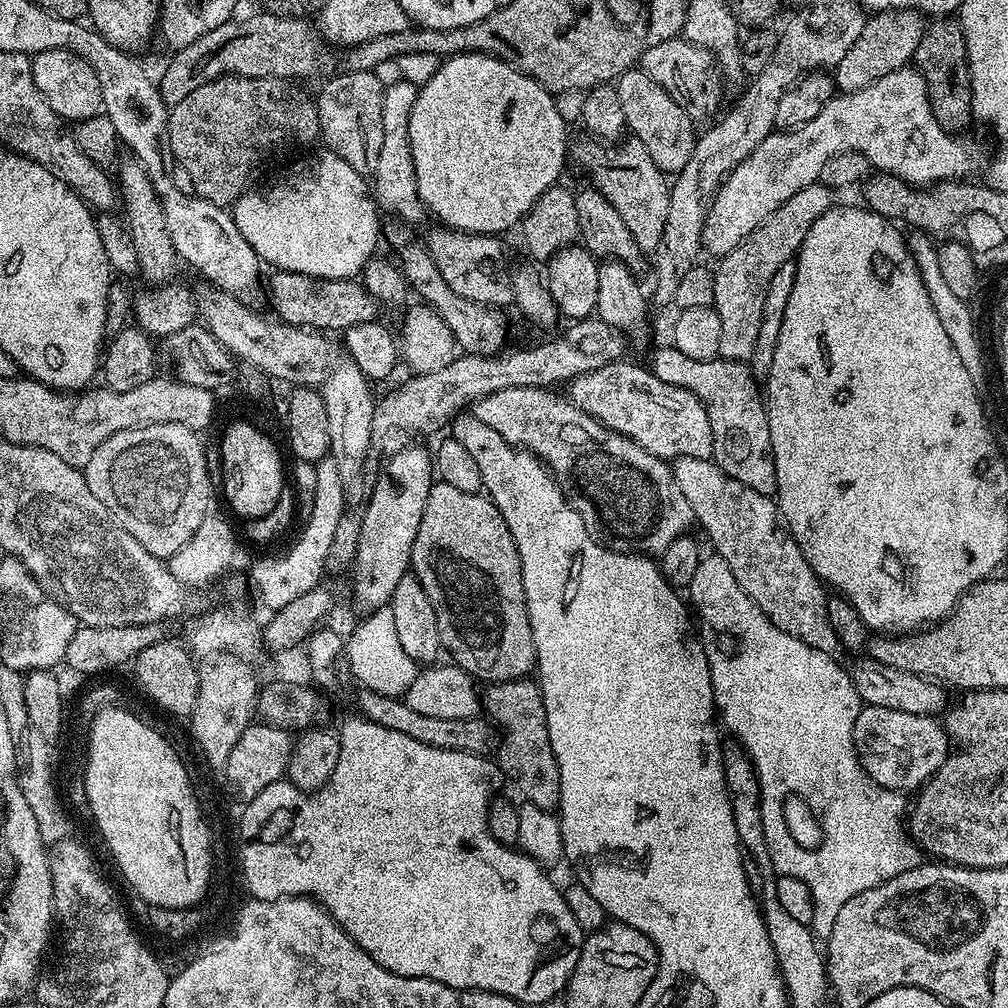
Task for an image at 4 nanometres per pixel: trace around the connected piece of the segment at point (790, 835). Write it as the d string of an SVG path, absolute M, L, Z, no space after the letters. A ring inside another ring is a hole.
M709 554L701 559L698 570L694 570L694 578L688 583L686 596L694 609L695 619L698 621L698 635L704 645L704 653L710 666L712 693L716 699L719 719L725 729L728 727L737 736L736 740L740 748L747 753L756 768L757 780L760 783L762 826L765 828L765 838L768 841L769 853L772 855L775 871L779 875L793 876L806 882L806 886L814 898L814 918L810 928L817 937L827 938L834 930L838 910L842 910L842 906L846 906L846 902L850 902L850 898L862 894L862 890L870 890L921 863L921 849L913 843L906 831L905 793L878 786L864 773L864 767L856 756L856 747L854 746L854 722L860 713L862 701L854 686L849 669L845 665L843 668L837 657L822 654L822 650L814 650L814 646L806 646L806 642L778 630L778 626L774 626L774 622L770 622L768 615L748 597L746 590L742 590L742 586L738 586L738 578L734 578L734 574L730 574L730 566L726 566L724 559L718 555Z

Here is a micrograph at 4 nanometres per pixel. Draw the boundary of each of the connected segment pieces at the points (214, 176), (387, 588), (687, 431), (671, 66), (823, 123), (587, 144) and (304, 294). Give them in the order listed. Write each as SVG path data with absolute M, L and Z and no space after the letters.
M224 75L199 86L170 108L170 150L179 168L189 175L195 195L221 206L231 206L249 187L252 171L266 163L275 152L284 152L291 144L312 144L321 139L315 99L295 96L287 86L283 79Z
M399 448L397 452L387 457L384 469L376 476L376 485L368 496L368 505L360 516L360 533L358 534L358 550L354 561L356 577L350 584L350 596L356 599L356 604L361 608L361 613L367 614L385 607L394 594L394 586L402 582L402 578L409 575L412 563L412 547L414 538L418 534L418 522L422 522L422 510L426 510L426 498L430 494L434 483L434 460L424 448Z
M628 363L607 364L593 372L575 376L567 385L567 399L584 412L589 412L599 424L630 438L660 460L709 459L712 431L702 402L698 402L689 388L670 386L670 382L662 382L662 378L655 376L647 367L639 368Z
M683 38L667 40L642 53L638 66L643 72L650 74L650 78L654 78L654 82L658 82L658 86L662 86L662 90L666 90L666 94L670 94L670 98L674 98L678 106L682 106L682 110L686 110L692 121L707 121L721 111L720 103L724 100L726 80L716 63L716 57L705 48L699 48Z
M915 66L894 70L857 92L833 95L818 118L796 128L773 131L720 183L706 214L700 238L703 251L723 258L798 190L817 183L826 162L843 152L862 154L877 173L897 176L908 184L967 181L986 164L983 146L968 135L947 132L934 118L924 76Z
M587 138L581 144L573 143L570 148L571 163L576 163L589 176L591 187L597 188L618 210L622 222L634 234L641 252L655 253L656 247L662 242L662 234L666 226L666 214L670 206L670 180L665 173L646 154L646 146L635 138L624 138L615 146L601 142L595 138Z
M279 270L271 273L273 276L266 280L266 300L272 303L272 308L277 317L286 324L299 324L305 328L327 330L329 333L343 333L345 328L358 326L362 322L376 320L378 305L374 297L365 290L363 283L351 280L327 280L317 276L307 276L297 272L281 272Z

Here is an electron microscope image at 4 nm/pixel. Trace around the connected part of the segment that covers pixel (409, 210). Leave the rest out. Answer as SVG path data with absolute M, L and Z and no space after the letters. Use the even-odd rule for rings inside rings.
M402 79L385 87L382 94L382 151L374 177L374 199L377 205L385 213L388 211L393 217L409 222L417 222L426 216L426 209L418 194L414 158L410 150L410 110L416 101L417 91L417 85Z

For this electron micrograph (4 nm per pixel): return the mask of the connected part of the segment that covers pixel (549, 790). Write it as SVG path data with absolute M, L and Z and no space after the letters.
M532 678L503 680L501 684L489 683L485 688L482 692L483 711L488 711L487 715L500 723L498 743L495 745L495 767L516 779L521 794L528 799L527 803L531 807L541 808L544 812L559 809L558 762L550 746L550 730L546 730L546 706L542 702L539 683Z

